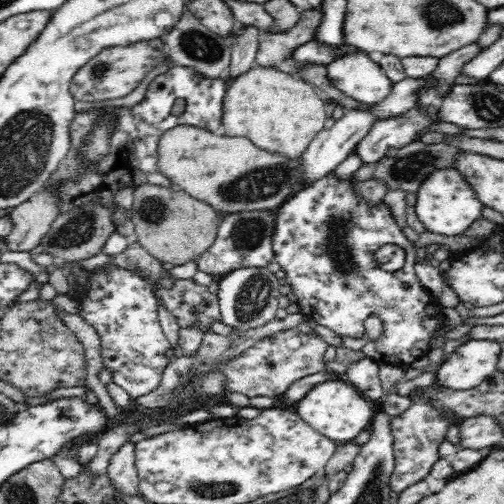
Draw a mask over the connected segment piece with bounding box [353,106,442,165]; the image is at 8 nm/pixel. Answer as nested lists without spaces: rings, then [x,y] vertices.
[[[431,107],[428,113],[410,110],[396,119],[380,120],[370,125],[368,134],[356,144],[353,154],[358,156],[362,164],[374,164],[392,146],[398,148],[411,143],[412,138],[424,130],[430,123],[442,122],[438,119],[436,107]]]

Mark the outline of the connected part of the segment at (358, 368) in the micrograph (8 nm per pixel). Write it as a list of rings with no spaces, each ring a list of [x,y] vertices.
[[[366,357],[363,360],[352,362],[346,372],[347,378],[345,380],[353,384],[371,402],[379,400],[384,392],[382,382],[378,377],[378,367],[378,364]]]

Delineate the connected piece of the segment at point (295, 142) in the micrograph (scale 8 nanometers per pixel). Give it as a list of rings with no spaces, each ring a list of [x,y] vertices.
[[[254,66],[230,83],[223,98],[221,124],[224,134],[230,138],[247,138],[260,150],[296,160],[301,158],[316,134],[330,124],[324,108],[327,101],[302,77],[276,71],[272,67]]]

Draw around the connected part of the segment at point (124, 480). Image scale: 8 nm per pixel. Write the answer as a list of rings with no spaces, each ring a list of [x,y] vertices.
[[[126,441],[114,456],[107,467],[111,482],[125,494],[139,493],[139,475],[136,467],[136,443]]]

